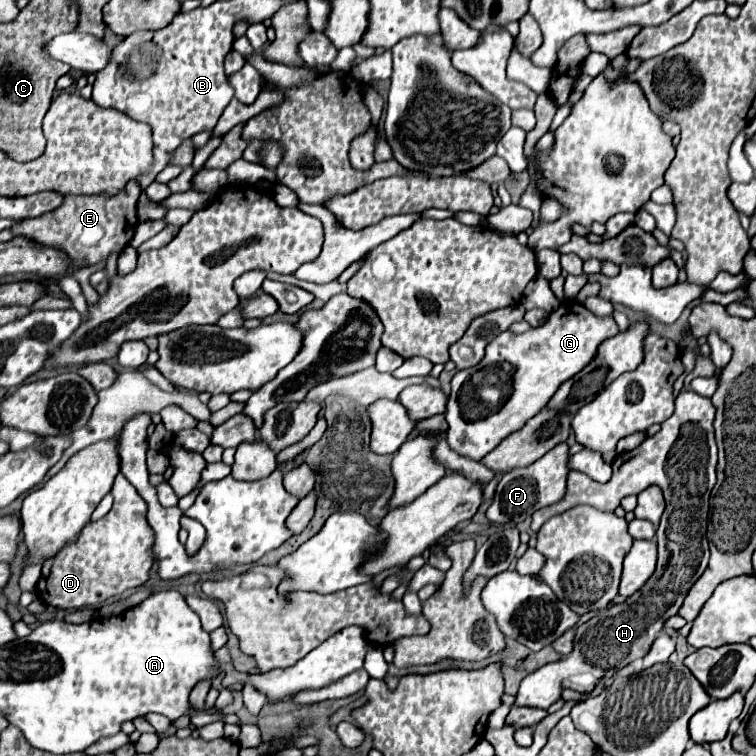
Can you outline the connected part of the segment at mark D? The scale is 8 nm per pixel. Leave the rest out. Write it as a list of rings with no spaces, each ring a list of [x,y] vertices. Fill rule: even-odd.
[[[124,474],[116,476],[110,494],[114,496],[112,510],[104,518],[88,522],[72,546],[66,546],[52,562],[44,564],[42,580],[38,584],[42,602],[64,610],[82,608],[106,602],[148,580],[152,568],[152,556],[148,554],[148,546],[152,546],[152,528],[146,520],[148,504]]]

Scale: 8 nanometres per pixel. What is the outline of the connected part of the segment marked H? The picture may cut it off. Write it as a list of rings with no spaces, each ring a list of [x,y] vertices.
[[[682,390],[676,400],[674,414],[662,424],[660,432],[646,438],[632,452],[618,454],[612,462],[614,474],[606,484],[592,482],[586,474],[572,470],[568,474],[568,492],[566,496],[548,508],[536,510],[532,514],[532,532],[538,532],[540,526],[578,504],[588,504],[600,510],[614,512],[620,506],[620,500],[630,494],[640,494],[642,488],[658,484],[666,494],[666,518],[660,520],[656,530],[658,542],[658,568],[648,578],[648,582],[626,602],[620,602],[586,624],[576,628],[574,650],[564,656],[560,662],[546,664],[530,672],[516,694],[518,706],[550,708],[556,700],[562,698],[562,690],[570,688],[578,693],[589,693],[600,680],[612,678],[628,662],[648,654],[654,638],[664,626],[664,620],[674,616],[684,602],[690,586],[702,576],[708,566],[708,538],[706,538],[706,518],[708,518],[708,498],[716,484],[716,462],[718,448],[714,440],[714,414],[716,408],[710,398],[704,398],[692,390]]]

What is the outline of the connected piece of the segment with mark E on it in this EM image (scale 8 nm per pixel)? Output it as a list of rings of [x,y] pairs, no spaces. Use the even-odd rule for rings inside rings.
[[[130,180],[120,194],[68,194],[64,196],[62,206],[52,212],[46,212],[36,218],[22,218],[18,220],[10,232],[16,236],[32,236],[32,240],[40,244],[50,244],[66,250],[74,260],[86,264],[106,262],[110,254],[120,254],[132,240],[136,226],[138,226],[138,198],[142,188],[136,180]]]

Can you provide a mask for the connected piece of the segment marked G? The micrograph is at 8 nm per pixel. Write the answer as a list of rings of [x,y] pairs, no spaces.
[[[564,300],[544,324],[524,334],[512,334],[510,330],[498,334],[480,364],[460,370],[452,378],[452,392],[446,404],[448,446],[460,456],[482,460],[506,436],[536,416],[558,386],[578,374],[594,358],[598,346],[616,334],[614,318],[598,318],[578,300]]]

